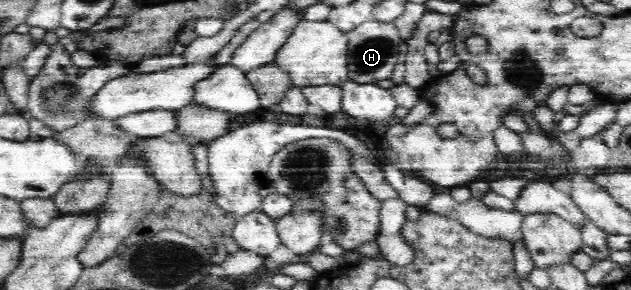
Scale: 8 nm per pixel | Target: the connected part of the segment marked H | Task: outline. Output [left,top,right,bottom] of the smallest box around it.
[347,20,404,84]

